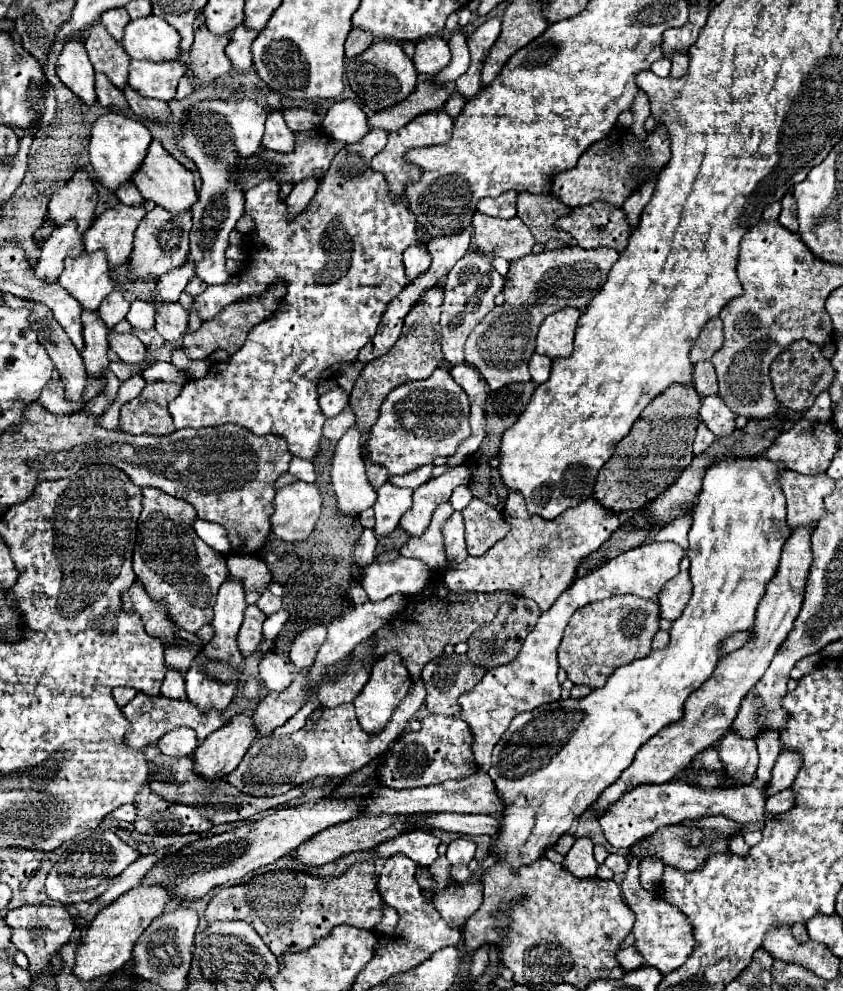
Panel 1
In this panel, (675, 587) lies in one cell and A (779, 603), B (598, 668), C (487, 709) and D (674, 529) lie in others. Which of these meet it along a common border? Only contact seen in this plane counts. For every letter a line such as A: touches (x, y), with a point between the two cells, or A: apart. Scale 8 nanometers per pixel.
A: apart
B: touches (659, 608)
C: touches (666, 583)
D: apart

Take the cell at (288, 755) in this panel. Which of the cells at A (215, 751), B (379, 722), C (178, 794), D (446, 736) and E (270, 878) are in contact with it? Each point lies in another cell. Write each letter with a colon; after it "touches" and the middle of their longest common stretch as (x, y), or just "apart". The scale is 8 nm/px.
A: touches (242, 756)
B: touches (387, 721)
C: touches (257, 795)
D: touches (394, 740)
E: apart

